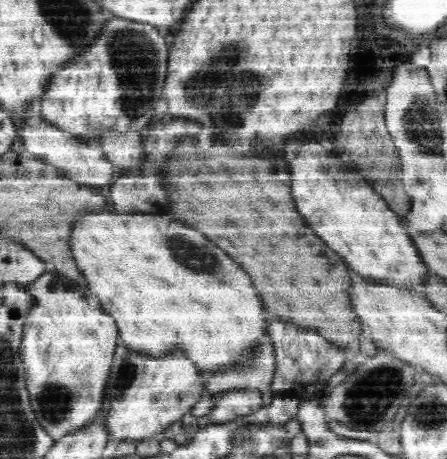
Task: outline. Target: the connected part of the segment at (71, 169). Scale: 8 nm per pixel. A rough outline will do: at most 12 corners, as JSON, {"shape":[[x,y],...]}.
{"shape":[[24,118],[25,149],[84,185],[112,185],[120,171],[100,144]]}

